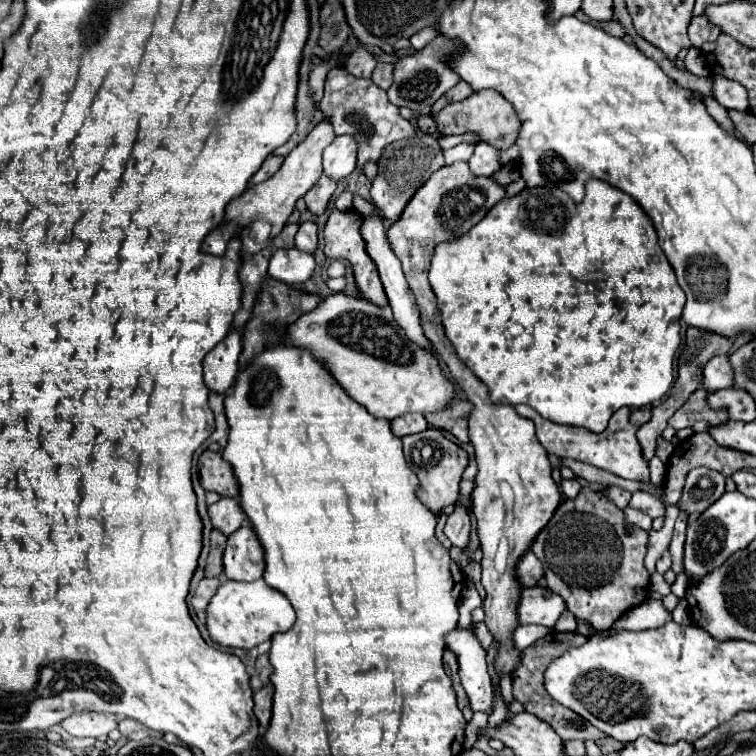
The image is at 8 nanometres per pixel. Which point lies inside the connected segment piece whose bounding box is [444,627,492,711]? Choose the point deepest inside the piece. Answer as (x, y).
(471, 656)

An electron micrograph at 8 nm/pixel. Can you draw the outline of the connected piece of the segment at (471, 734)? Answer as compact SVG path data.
M474 712L471 721L467 723L465 728L465 739L462 744L463 750L473 747L478 739L478 733L487 726L489 716L485 712Z

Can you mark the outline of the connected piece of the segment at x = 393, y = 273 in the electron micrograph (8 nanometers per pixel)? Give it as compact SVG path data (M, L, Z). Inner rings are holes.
M378 213L372 215L372 217L364 217L364 229L362 229L362 235L364 235L366 247L368 247L368 255L372 257L372 261L374 261L376 267L378 267L378 273L380 273L384 291L386 291L386 295L388 295L390 309L394 311L396 323L404 329L406 337L408 337L412 343L416 343L418 347L422 347L424 351L428 351L428 353L434 355L432 345L430 345L430 341L426 339L422 327L420 327L420 315L418 315L418 307L416 307L416 303L414 303L414 295L412 295L412 291L410 291L410 287L408 287L408 283L406 283L406 277L404 277L404 273L402 273L402 267L400 267L398 257L394 255L394 251L390 249L390 245L388 245L388 241L386 241L384 231L386 231L386 227L384 227L384 221L382 221L382 217L380 217Z

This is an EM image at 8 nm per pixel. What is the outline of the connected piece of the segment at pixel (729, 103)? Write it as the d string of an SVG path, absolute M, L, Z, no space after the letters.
M714 75L714 99L726 107L726 109L738 109L738 111L746 111L748 109L748 95L746 89L736 83L736 81L728 81L722 75Z

